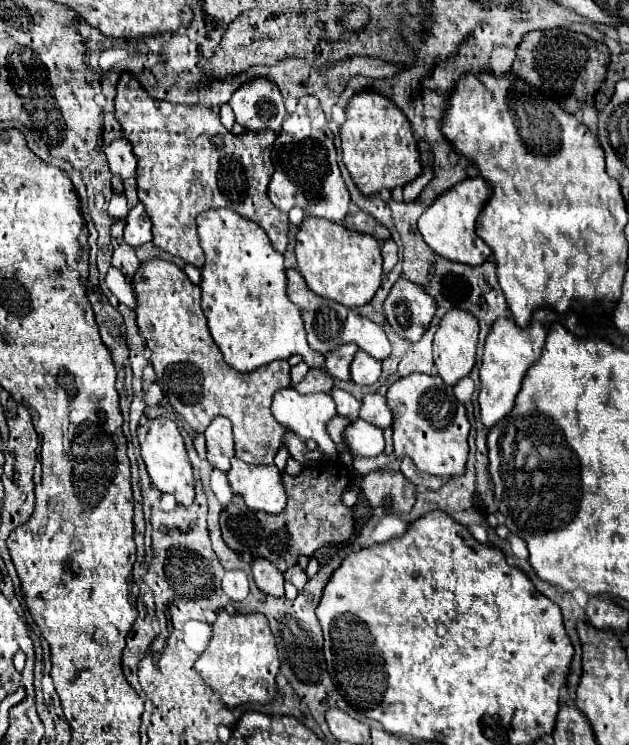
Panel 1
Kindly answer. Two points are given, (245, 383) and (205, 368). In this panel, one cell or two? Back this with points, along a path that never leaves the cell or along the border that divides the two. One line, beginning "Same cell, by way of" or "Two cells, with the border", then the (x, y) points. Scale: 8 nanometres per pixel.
Same cell, by way of (239, 390), (229, 375)

